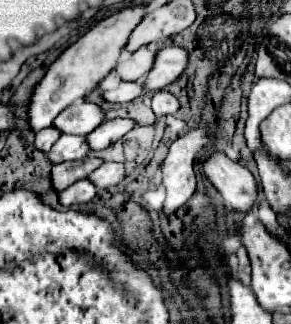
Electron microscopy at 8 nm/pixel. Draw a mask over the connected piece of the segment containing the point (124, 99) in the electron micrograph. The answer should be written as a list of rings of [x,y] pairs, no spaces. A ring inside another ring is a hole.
[[[120,83],[116,89],[104,91],[102,99],[108,103],[128,103],[134,101],[136,97],[142,95],[142,87],[140,83]]]

